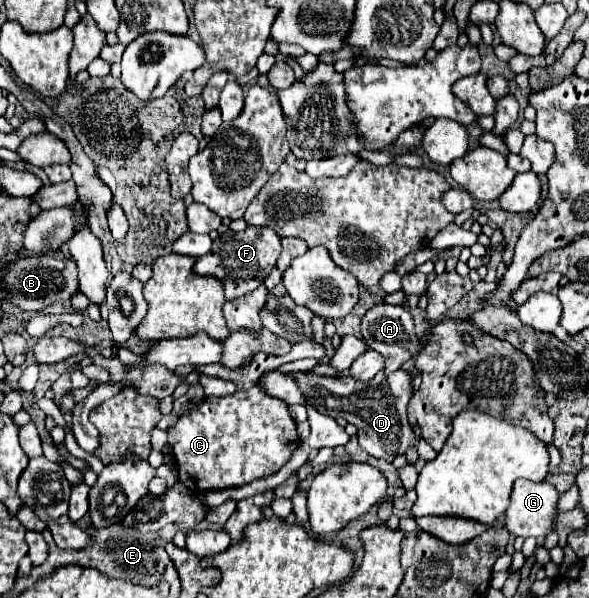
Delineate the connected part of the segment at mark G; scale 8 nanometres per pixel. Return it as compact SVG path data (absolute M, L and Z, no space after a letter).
M517 480L505 526L513 536L543 540L557 524L559 492L549 482Z

